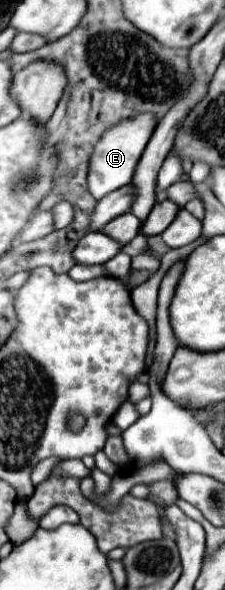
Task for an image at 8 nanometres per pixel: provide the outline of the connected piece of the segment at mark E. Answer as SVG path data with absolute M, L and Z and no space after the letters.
M136 115L136 119L126 119L124 123L118 123L116 127L108 129L102 135L100 143L94 147L94 153L90 159L90 171L88 171L88 189L96 199L106 197L108 193L112 193L132 181L140 155L142 155L154 127L156 127L156 119L152 115Z

